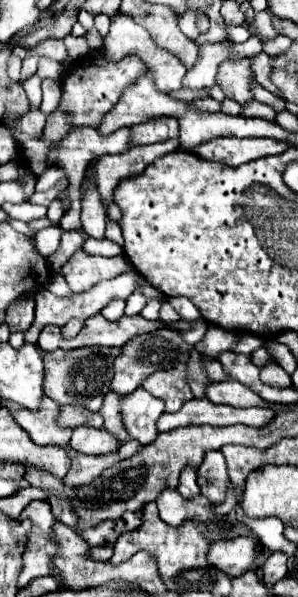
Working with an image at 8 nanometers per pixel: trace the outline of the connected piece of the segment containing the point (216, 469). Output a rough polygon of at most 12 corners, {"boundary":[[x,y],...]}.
{"boundary":[[208,451],[198,467],[202,495],[224,501],[230,479],[220,451]]}

